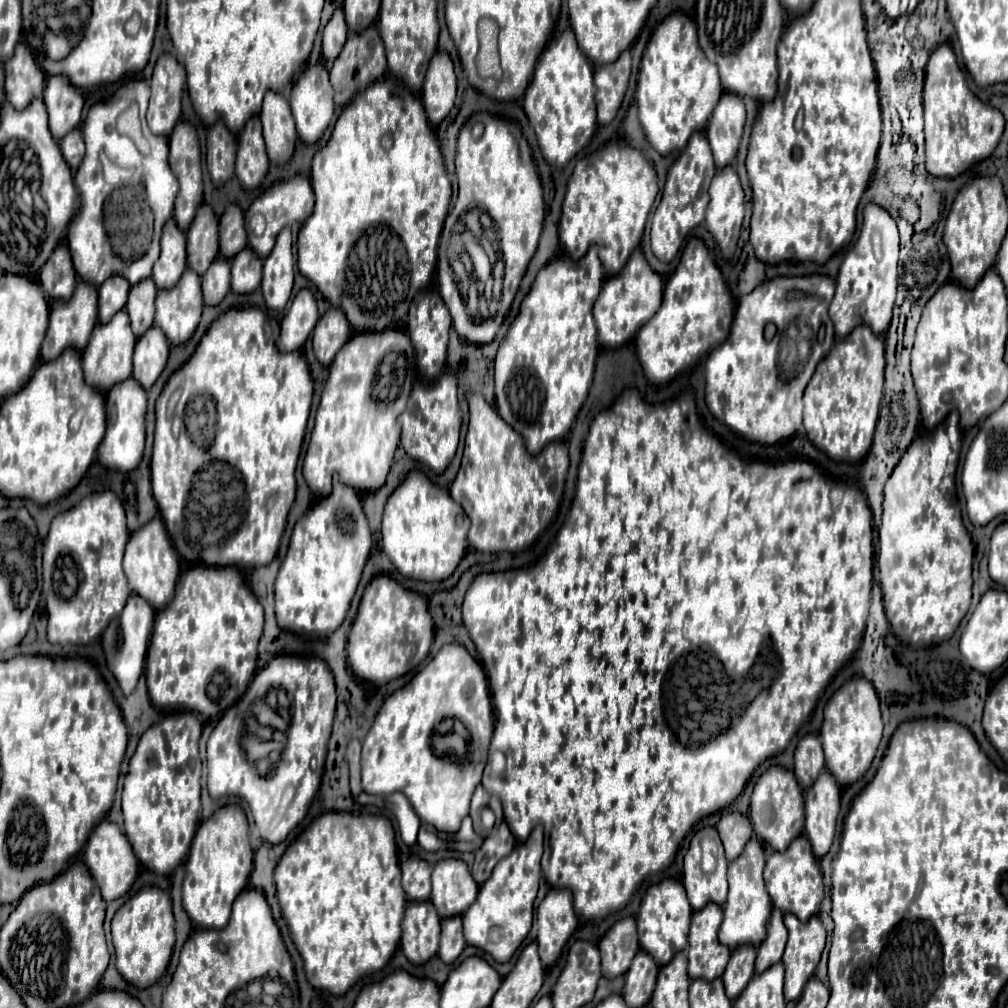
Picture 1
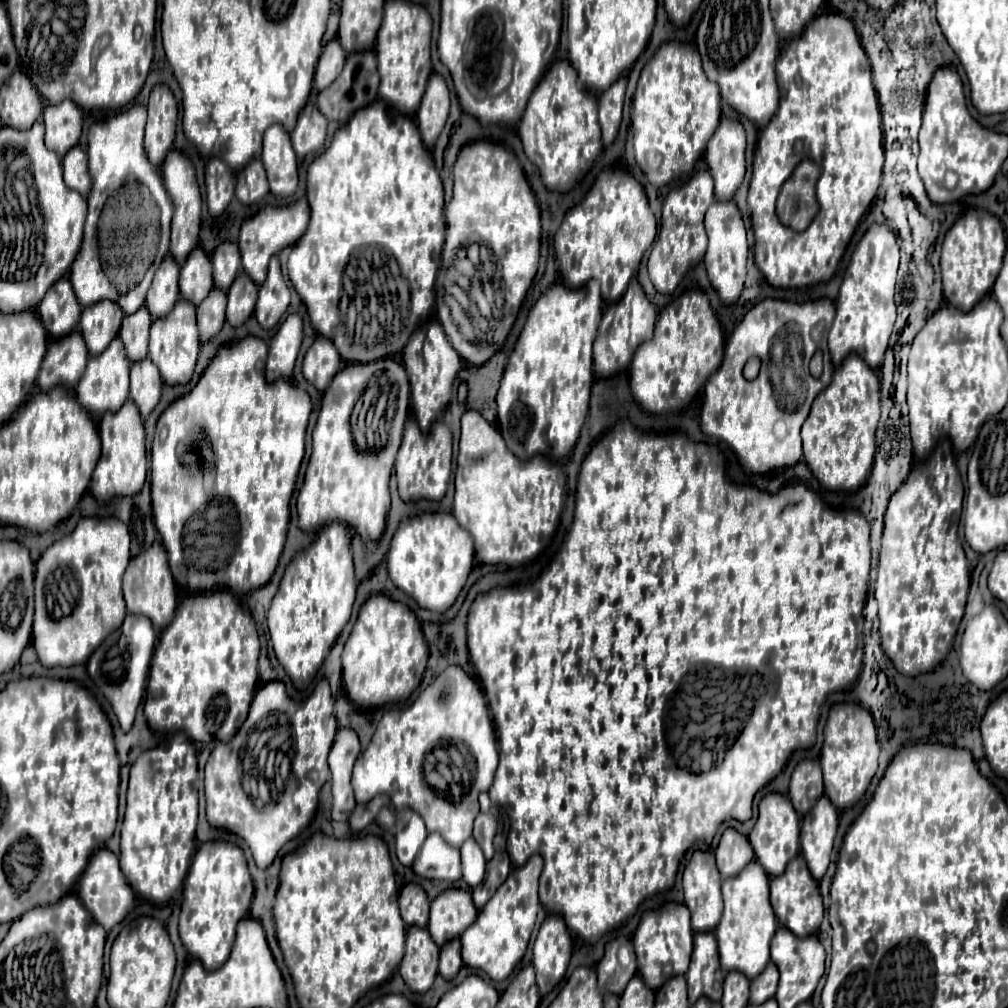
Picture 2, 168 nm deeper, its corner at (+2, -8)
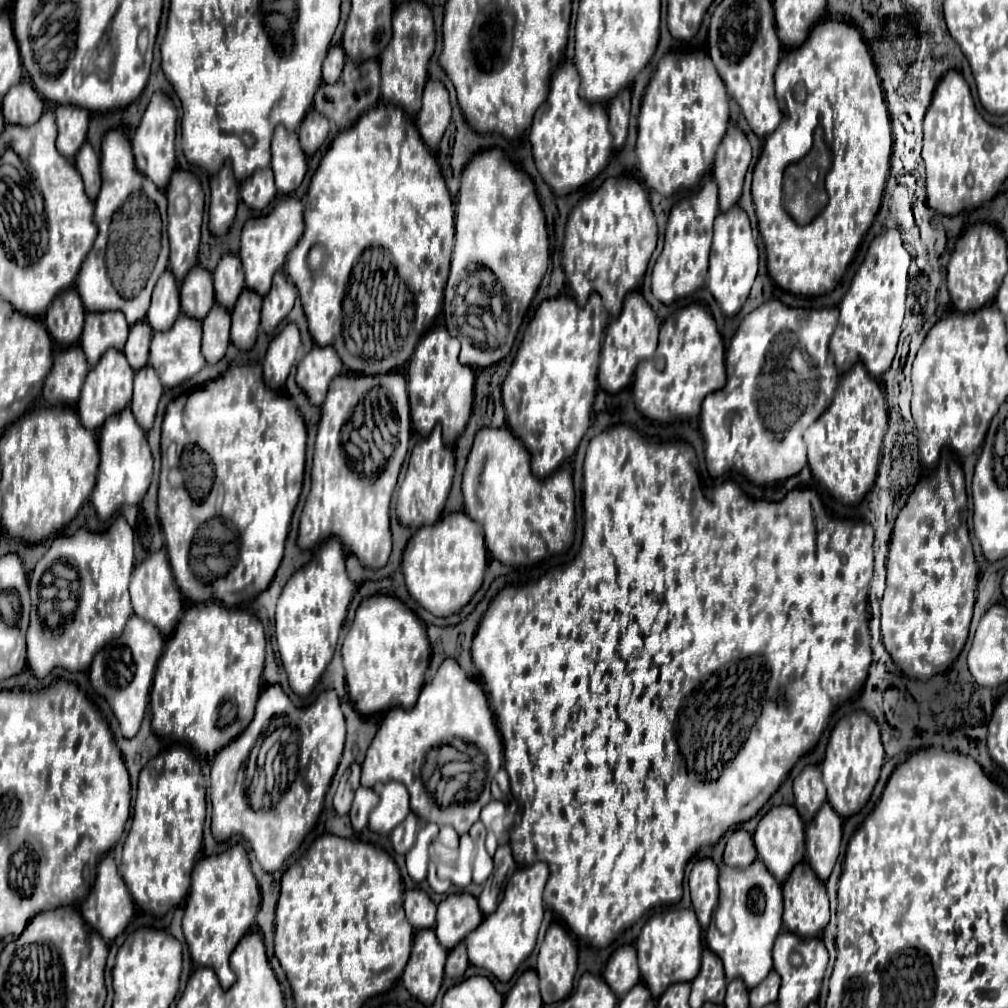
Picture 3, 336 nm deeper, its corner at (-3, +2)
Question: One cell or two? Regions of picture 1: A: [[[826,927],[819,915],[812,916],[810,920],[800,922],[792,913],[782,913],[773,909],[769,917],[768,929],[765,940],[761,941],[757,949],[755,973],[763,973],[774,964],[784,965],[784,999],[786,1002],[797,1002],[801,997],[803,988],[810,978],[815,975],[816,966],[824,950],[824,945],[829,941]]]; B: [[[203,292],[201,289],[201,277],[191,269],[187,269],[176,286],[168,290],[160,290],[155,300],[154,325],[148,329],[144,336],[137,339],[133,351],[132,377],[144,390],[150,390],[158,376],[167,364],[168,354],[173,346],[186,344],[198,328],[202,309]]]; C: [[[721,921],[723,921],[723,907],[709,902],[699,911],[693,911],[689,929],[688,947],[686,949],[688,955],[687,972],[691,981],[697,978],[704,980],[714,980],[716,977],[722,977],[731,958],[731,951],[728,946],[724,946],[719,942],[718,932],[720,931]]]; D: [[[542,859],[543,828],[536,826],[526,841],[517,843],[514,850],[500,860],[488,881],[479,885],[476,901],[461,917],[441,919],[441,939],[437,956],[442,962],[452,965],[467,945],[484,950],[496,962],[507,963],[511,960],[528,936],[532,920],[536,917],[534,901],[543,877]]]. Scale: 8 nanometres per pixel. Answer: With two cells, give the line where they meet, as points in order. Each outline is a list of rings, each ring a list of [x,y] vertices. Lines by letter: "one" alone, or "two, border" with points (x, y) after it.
A: two, border (783, 913), (782, 921), (787, 933), (781, 962)
B: two, border (152, 325), (155, 325), (160, 330), (170, 347)
C: one
D: two, border (461, 917), (463, 938), (466, 945)

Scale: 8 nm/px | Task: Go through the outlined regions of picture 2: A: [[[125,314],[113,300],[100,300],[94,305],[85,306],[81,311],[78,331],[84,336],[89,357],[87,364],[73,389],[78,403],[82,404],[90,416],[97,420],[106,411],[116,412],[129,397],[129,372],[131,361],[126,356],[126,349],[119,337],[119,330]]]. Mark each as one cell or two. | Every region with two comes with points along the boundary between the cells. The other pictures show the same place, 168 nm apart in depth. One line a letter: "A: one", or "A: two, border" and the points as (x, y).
A: two, border (118, 336), (116, 335), (101, 352), (96, 355), (89, 355)

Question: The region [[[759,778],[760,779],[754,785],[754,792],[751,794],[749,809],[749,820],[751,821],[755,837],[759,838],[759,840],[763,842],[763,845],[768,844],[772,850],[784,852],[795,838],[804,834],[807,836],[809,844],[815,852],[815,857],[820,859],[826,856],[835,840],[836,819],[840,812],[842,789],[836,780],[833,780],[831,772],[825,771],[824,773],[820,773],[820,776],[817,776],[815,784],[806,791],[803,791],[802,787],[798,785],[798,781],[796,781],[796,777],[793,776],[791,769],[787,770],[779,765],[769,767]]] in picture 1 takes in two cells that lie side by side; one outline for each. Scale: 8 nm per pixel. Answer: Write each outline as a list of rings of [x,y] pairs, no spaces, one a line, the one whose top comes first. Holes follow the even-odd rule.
[[[779,765],[769,767],[759,778],[751,794],[749,809],[753,832],[763,845],[768,844],[772,850],[784,852],[795,838],[804,834],[804,791],[793,776],[793,771]]]
[[[825,771],[817,776],[812,787],[804,791],[804,835],[817,859],[828,854],[835,840],[841,789],[831,772]]]

